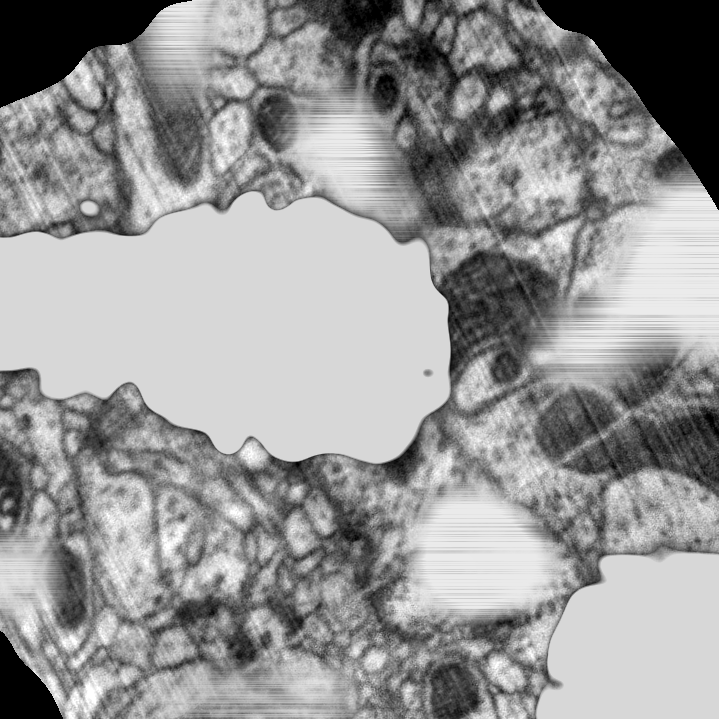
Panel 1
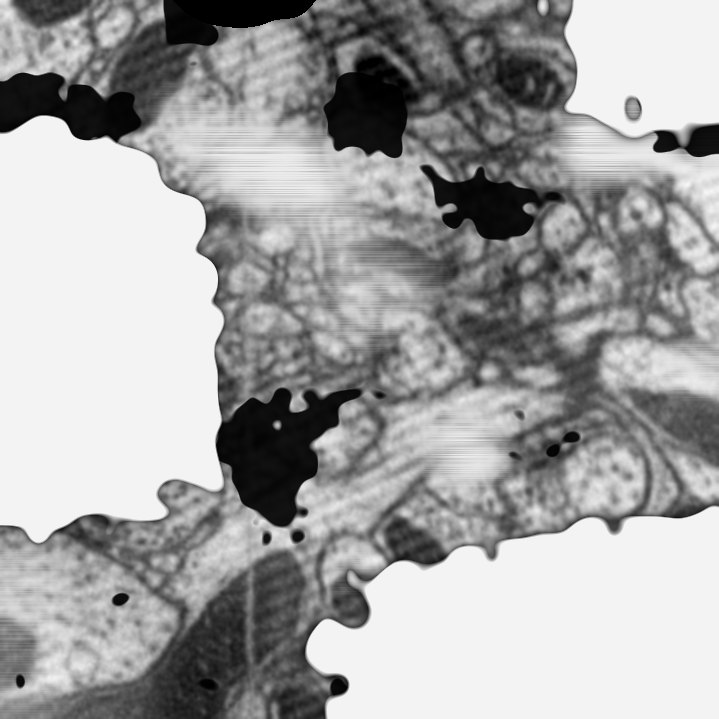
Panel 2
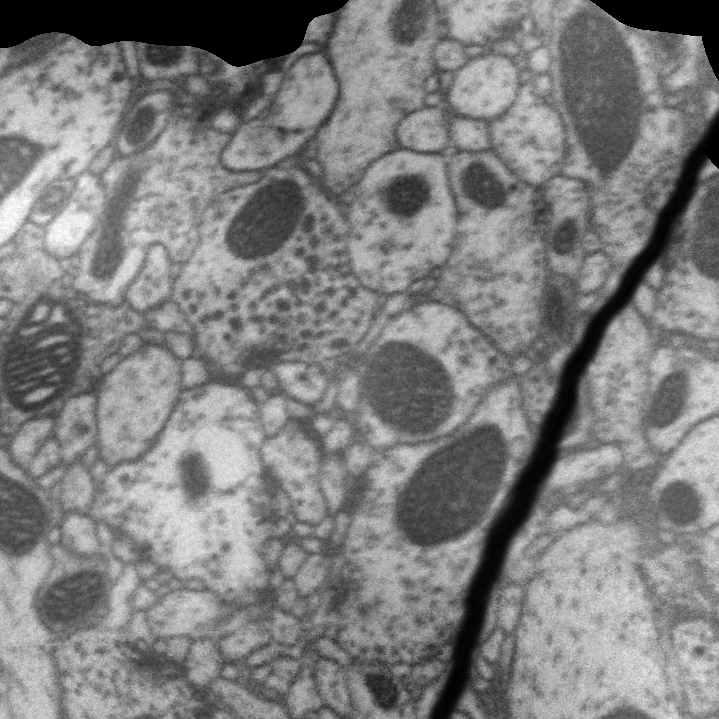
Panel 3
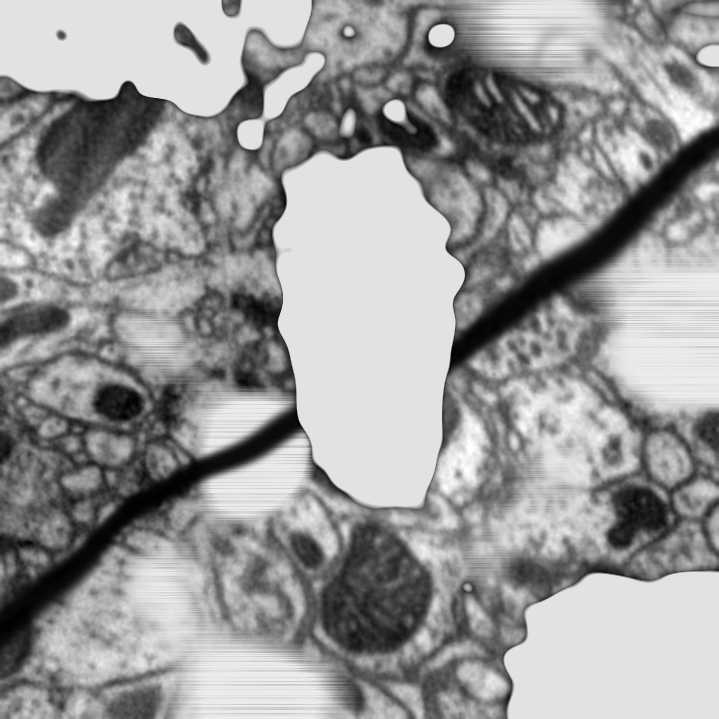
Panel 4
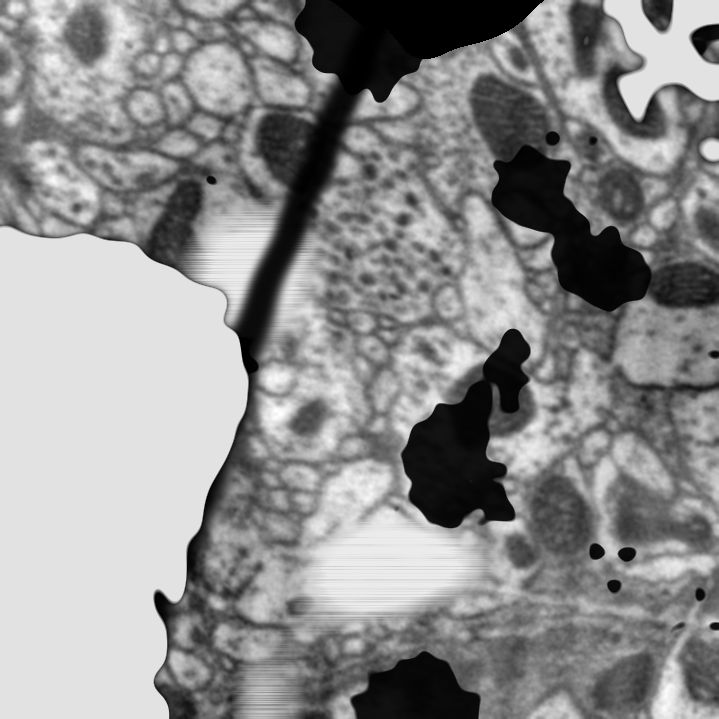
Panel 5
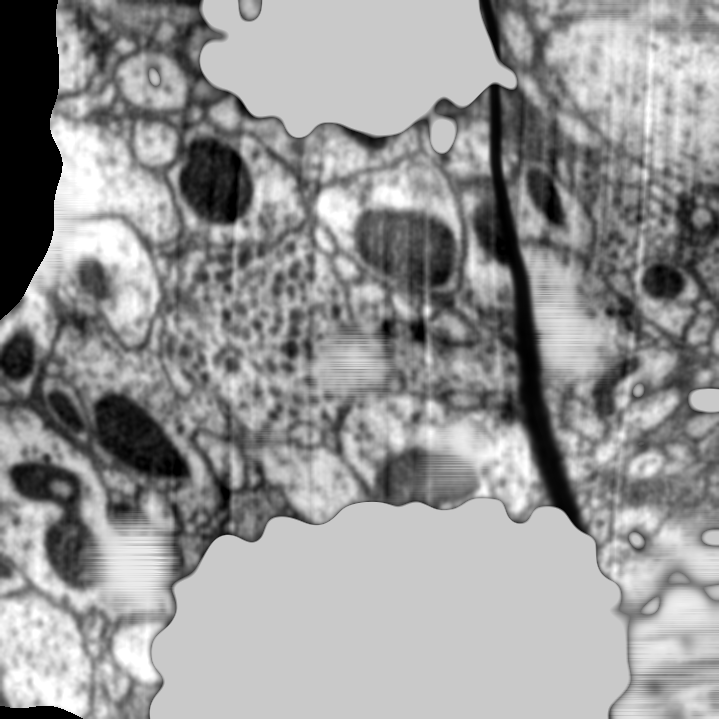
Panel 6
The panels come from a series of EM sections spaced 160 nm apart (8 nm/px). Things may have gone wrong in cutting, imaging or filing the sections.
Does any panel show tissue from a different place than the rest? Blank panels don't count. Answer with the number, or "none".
none

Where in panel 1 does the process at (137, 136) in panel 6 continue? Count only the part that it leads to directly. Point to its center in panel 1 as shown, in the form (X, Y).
(229, 134)

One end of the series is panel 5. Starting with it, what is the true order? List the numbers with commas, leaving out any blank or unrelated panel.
5, 6, 3, 4, 1, 2

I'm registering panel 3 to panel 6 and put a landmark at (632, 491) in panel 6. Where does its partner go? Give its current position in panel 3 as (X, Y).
(260, 717)

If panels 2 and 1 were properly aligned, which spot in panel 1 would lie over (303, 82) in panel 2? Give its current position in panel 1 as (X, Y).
(114, 687)

